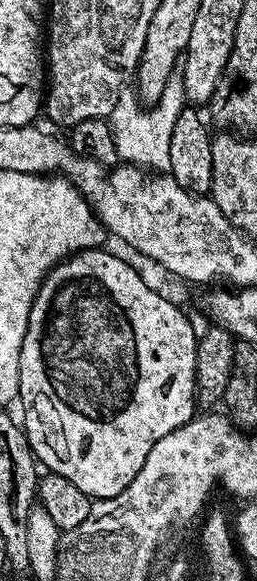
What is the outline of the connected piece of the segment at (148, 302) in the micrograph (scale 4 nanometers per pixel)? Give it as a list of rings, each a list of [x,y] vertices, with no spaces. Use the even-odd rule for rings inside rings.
[[[98,247],[96,249],[84,249],[81,253],[75,253],[65,261],[60,261],[55,265],[49,274],[43,279],[43,283],[39,287],[39,291],[35,295],[35,303],[31,307],[31,315],[27,319],[27,335],[23,335],[23,347],[19,355],[19,406],[25,412],[25,421],[23,420],[23,428],[30,447],[36,460],[40,462],[50,473],[58,473],[63,475],[63,479],[71,479],[71,483],[75,483],[75,487],[79,487],[79,491],[83,491],[90,499],[100,499],[102,497],[114,497],[119,495],[119,491],[123,491],[127,487],[127,483],[131,483],[131,479],[135,479],[135,475],[139,475],[139,467],[143,467],[143,459],[147,459],[147,451],[151,451],[151,447],[155,447],[155,443],[159,443],[159,439],[163,439],[163,435],[171,435],[171,431],[175,431],[179,427],[183,427],[195,416],[195,398],[197,395],[197,384],[195,383],[195,351],[197,350],[198,330],[193,330],[191,322],[185,318],[185,313],[177,305],[172,305],[167,298],[161,293],[156,293],[127,262],[121,257],[116,257],[113,253],[108,253],[108,248]]]

